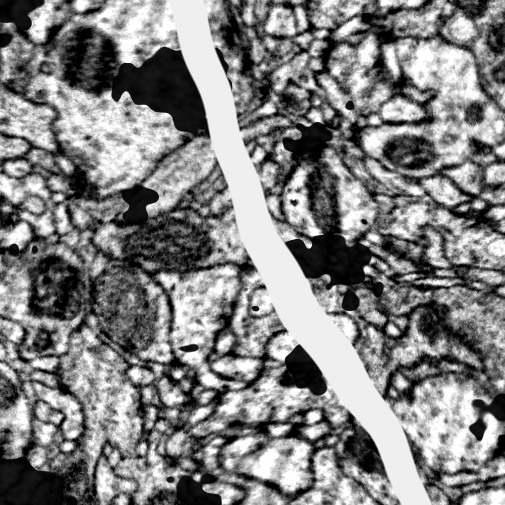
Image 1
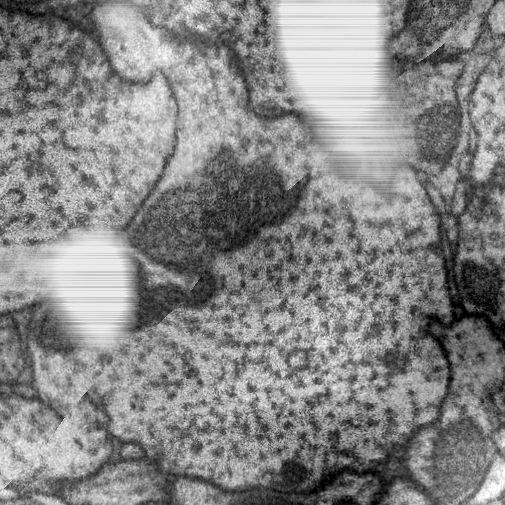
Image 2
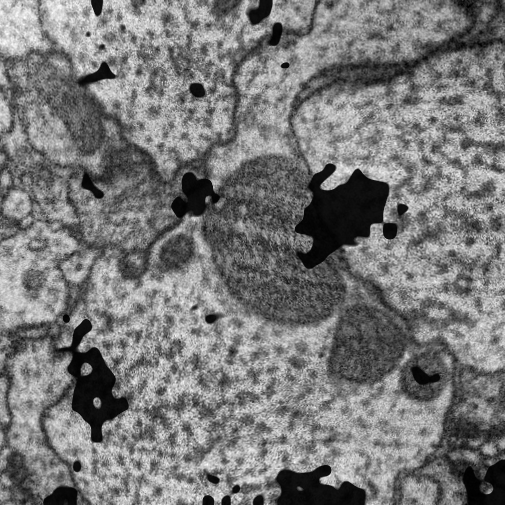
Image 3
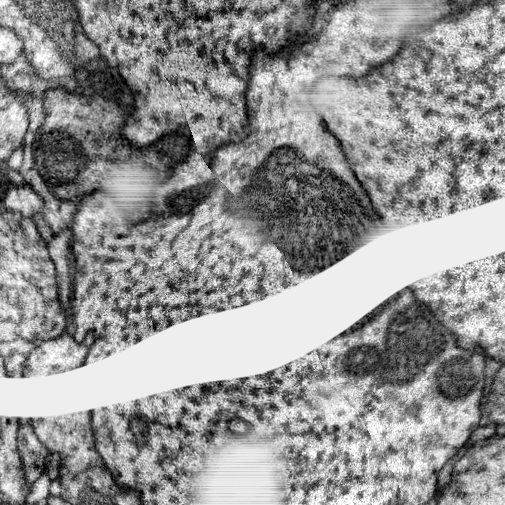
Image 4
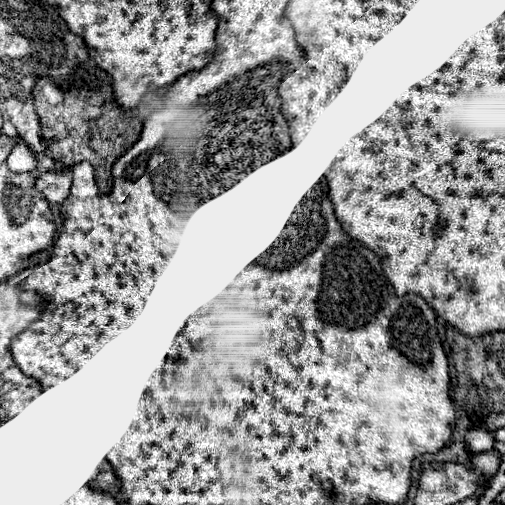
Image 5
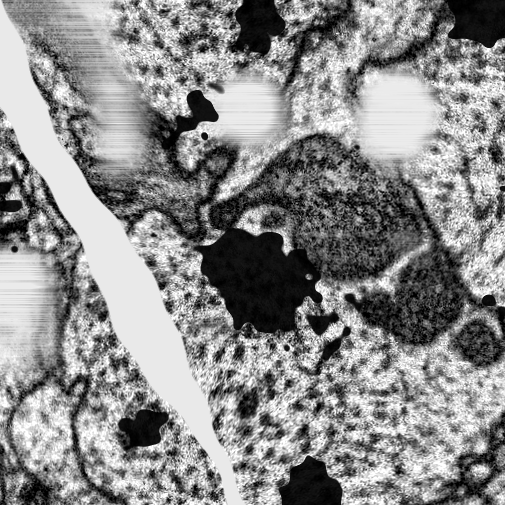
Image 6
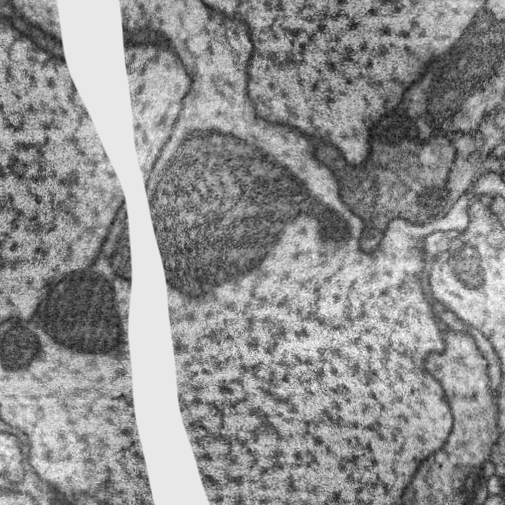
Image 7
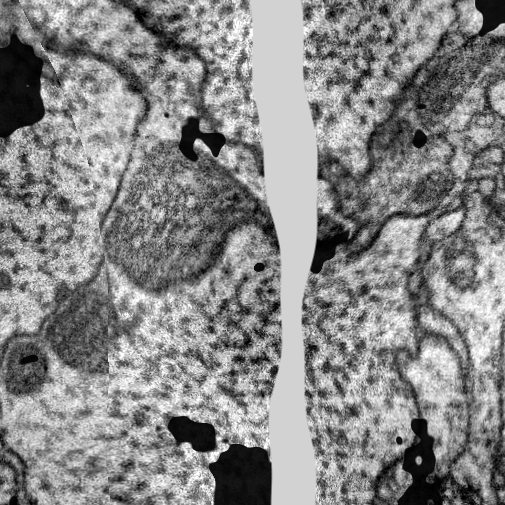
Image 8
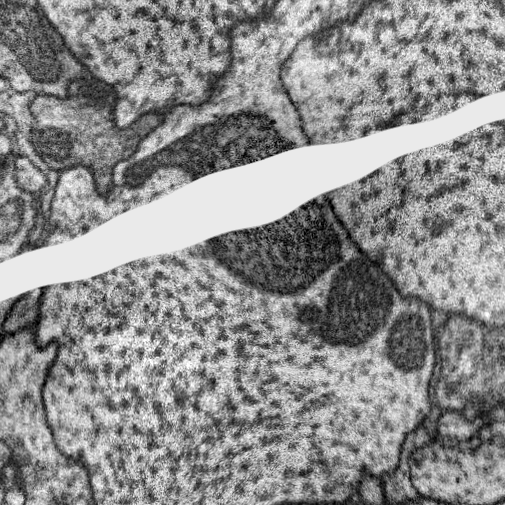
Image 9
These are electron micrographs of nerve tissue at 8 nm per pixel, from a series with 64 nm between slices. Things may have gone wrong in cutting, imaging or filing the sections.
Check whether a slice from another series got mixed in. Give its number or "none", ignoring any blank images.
1

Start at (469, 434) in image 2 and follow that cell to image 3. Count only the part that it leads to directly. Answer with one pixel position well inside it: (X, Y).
(37, 375)

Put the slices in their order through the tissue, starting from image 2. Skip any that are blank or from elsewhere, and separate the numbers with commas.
2, 4, 6, 9, 8, 7, 5, 3

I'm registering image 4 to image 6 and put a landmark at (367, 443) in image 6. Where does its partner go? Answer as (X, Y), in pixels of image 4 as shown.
(343, 468)

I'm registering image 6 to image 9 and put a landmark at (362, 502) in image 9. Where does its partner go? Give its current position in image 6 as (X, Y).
(465, 496)

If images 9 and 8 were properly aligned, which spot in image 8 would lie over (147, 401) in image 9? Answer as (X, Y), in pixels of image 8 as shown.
(315, 409)

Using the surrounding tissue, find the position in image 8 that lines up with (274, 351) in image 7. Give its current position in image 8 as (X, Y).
(233, 351)

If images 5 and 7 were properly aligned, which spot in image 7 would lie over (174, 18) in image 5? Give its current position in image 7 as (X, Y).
(288, 58)

